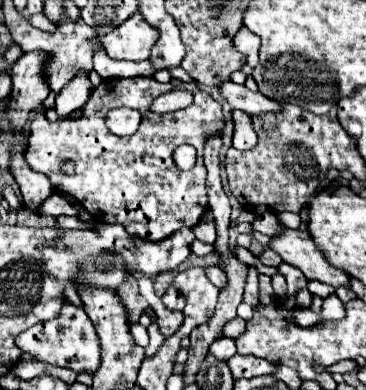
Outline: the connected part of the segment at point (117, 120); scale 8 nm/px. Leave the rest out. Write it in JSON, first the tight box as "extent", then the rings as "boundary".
{"extent":[109,108,141,136],"boundary":[[[131,108],[113,109],[109,113],[110,131],[117,136],[129,136],[134,134],[140,124],[141,114]]]}

